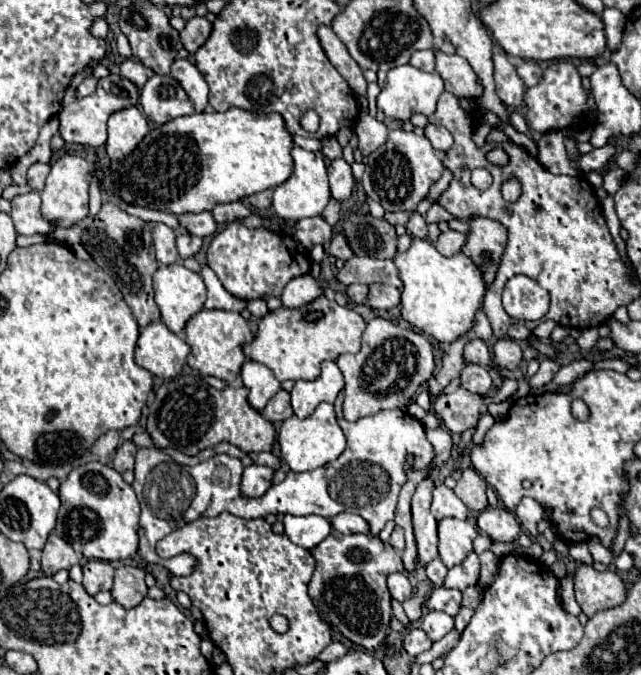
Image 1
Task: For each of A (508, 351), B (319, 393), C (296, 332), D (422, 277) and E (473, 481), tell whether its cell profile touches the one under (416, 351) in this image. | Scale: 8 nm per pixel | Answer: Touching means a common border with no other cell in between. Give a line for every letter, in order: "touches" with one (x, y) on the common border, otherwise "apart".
A: apart
B: touches (341, 373)
C: touches (360, 345)
D: touches (422, 333)
E: apart

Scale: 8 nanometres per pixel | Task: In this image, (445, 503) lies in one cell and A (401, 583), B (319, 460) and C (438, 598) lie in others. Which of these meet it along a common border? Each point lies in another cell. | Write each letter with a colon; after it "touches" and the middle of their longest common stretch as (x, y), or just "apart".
A: apart
B: apart
C: apart

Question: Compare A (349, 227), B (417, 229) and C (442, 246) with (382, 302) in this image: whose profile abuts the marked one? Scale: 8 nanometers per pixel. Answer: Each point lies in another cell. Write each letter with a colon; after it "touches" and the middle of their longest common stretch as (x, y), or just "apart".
A: apart
B: apart
C: apart

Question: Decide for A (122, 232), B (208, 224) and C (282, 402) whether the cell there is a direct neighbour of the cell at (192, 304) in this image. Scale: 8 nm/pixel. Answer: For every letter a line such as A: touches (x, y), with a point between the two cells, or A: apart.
A: touches (154, 293)
B: apart
C: apart

